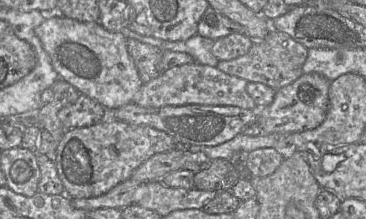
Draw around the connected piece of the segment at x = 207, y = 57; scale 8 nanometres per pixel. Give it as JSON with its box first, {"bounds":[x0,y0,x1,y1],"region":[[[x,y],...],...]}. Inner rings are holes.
{"bounds":[121,27,218,67],"region":[[[124,27],[121,32],[127,39],[132,38],[143,43],[156,46],[164,51],[179,51],[191,55],[195,62],[217,67],[218,60],[212,53],[212,46],[215,40],[196,34],[185,41],[167,41],[155,37],[148,37],[138,34]]]}

